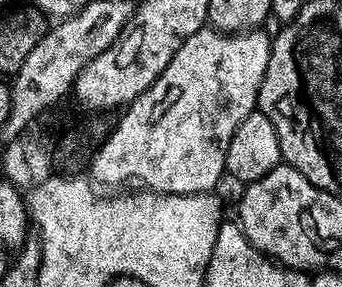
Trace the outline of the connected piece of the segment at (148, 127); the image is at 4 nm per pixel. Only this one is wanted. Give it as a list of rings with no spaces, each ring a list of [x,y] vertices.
[[[203,28],[192,36],[188,36],[188,40],[179,44],[172,60],[168,60],[164,72],[160,72],[156,81],[137,100],[131,102],[125,113],[119,117],[118,127],[110,133],[108,140],[99,148],[94,162],[89,168],[89,173],[94,174],[95,180],[100,185],[118,186],[114,188],[125,187],[122,186],[125,182],[139,182],[137,184],[139,187],[160,194],[205,194],[213,191],[214,185],[226,174],[226,153],[228,152],[228,144],[232,140],[232,132],[236,132],[236,128],[242,123],[244,116],[248,116],[258,105],[258,93],[260,92],[260,84],[264,80],[264,72],[268,68],[268,56],[272,41],[271,35],[269,33],[266,35],[264,31],[265,29],[259,28],[241,34],[224,34],[213,28]]]

